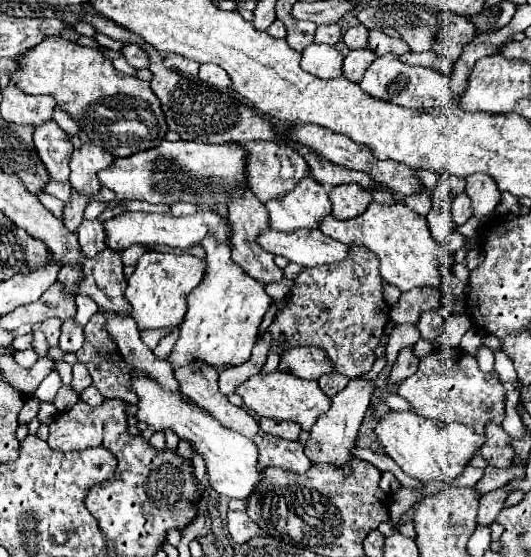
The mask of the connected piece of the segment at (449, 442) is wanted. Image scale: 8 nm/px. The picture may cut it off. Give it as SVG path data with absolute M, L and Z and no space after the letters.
M389 412L377 426L379 442L387 456L391 456L399 468L421 482L453 482L471 462L471 458L485 444L485 434L477 434L471 426L457 422L435 422L417 416L415 412Z

